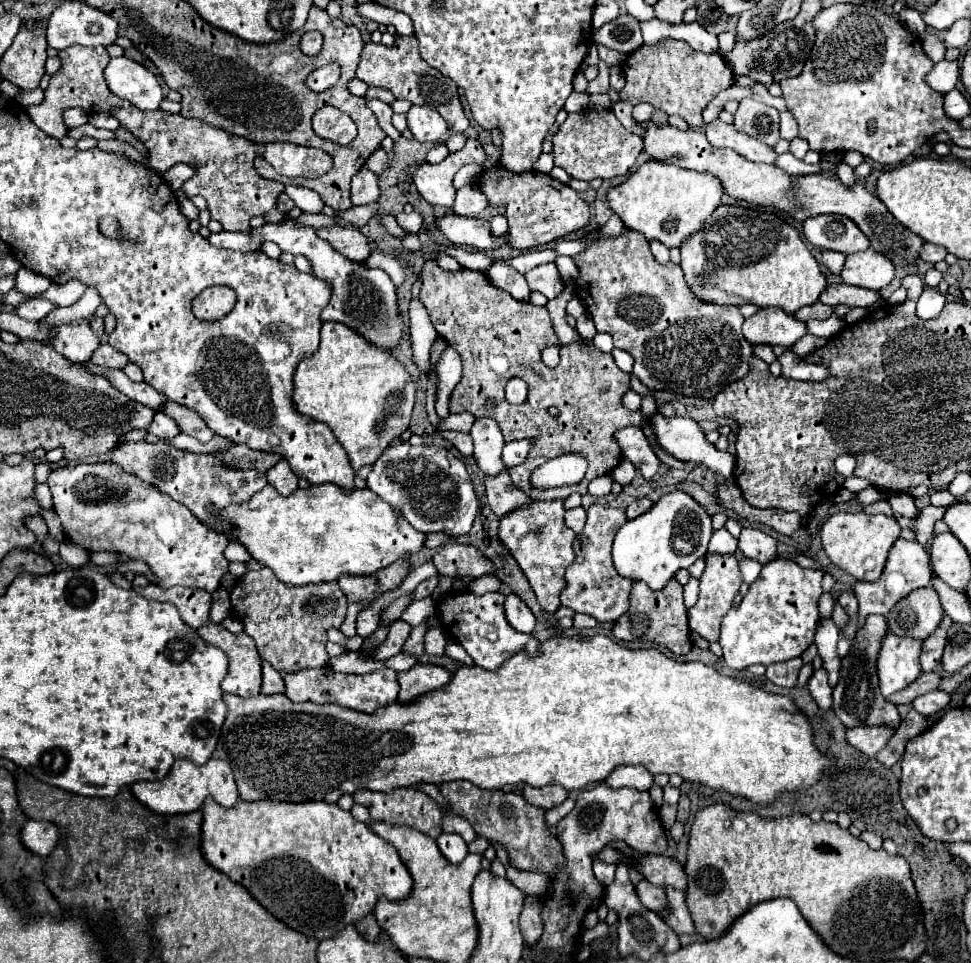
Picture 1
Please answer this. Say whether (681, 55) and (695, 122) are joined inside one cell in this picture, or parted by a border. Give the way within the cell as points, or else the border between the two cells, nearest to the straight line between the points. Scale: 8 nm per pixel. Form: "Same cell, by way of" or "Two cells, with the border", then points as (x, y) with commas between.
Same cell, by way of (683, 86)

